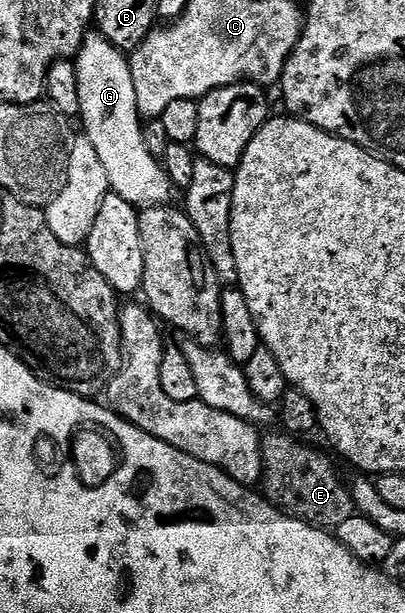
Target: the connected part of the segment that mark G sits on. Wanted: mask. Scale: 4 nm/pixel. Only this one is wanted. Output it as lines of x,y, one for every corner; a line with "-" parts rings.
91,30
83,39
73,63
77,70
77,98
81,98
78,115
78,119
83,120
81,132
89,142
93,142
93,150
97,150
97,155
101,157
105,174
109,177
111,192
125,198
125,202
135,205
139,210
167,204
171,192
173,193
173,185
171,179
167,177
167,171
163,169
160,157
149,154
149,150
145,147
144,121
137,110
137,90
133,90
130,59
119,49
114,48
98,30

